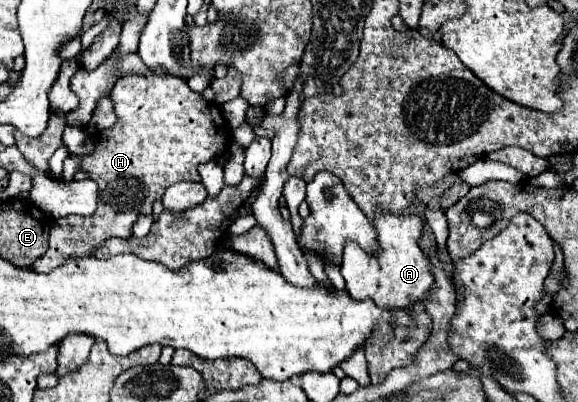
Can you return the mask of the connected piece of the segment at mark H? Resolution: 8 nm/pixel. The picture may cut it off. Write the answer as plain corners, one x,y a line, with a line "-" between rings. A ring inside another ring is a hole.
124,75
116,81
112,89
112,99
118,111
118,123
110,131
102,131
96,137
96,151
82,157
84,171
92,175
92,179
100,187
100,203
98,211
90,217
70,215
64,219
56,219
50,229
50,247
42,259
34,263
34,269
52,271
64,259
90,257
92,249
100,247
106,239
112,237
130,237
132,225
140,215
152,213
152,203
162,199
164,191
178,181
200,181
198,163
206,163
226,151
226,143
230,141
230,129
224,125
220,107
216,103
206,101
200,93
194,93
186,81
164,75

